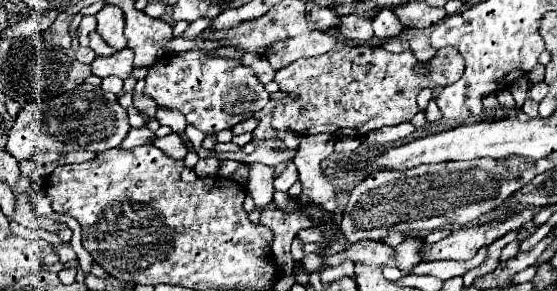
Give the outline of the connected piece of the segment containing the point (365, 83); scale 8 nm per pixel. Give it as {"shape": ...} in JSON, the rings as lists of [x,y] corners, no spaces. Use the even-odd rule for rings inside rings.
{"shape":[[[337,42],[333,50],[321,54],[321,56],[311,56],[297,60],[295,64],[289,64],[287,68],[281,68],[275,74],[275,82],[279,84],[279,90],[283,92],[299,94],[299,100],[279,100],[271,126],[275,130],[293,130],[297,134],[331,134],[333,138],[343,138],[343,136],[365,136],[371,130],[377,130],[381,126],[391,126],[391,124],[401,124],[407,122],[415,116],[415,98],[421,88],[435,88],[435,86],[449,86],[457,82],[463,74],[465,62],[455,48],[443,48],[439,50],[427,64],[431,68],[429,74],[417,74],[413,66],[417,64],[415,56],[411,50],[401,52],[401,54],[391,54],[381,46],[351,46],[349,42]]]}

